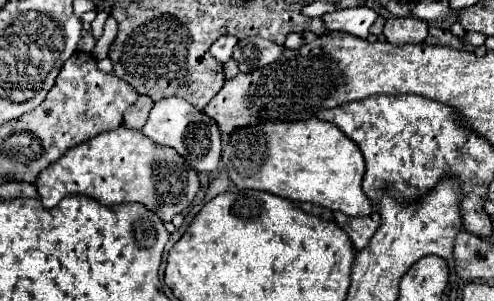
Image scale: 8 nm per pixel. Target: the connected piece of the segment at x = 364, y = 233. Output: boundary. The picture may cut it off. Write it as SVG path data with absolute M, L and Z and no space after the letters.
M336 212L334 218L336 218L338 226L348 232L356 250L362 250L380 226L380 214L378 212L372 212L370 216L364 216L364 218L352 218L352 216L346 216L342 212Z

